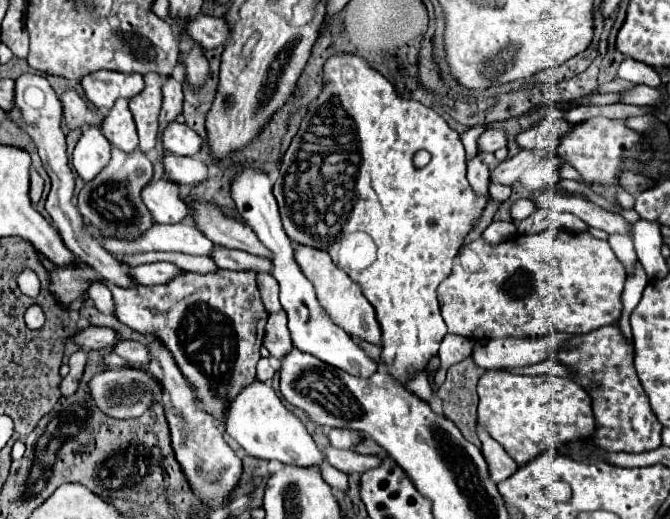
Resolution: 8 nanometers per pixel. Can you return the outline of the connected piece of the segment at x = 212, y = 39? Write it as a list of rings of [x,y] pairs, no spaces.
[[[198,14],[194,20],[182,24],[180,30],[186,36],[190,36],[196,44],[200,44],[204,50],[212,50],[224,44],[230,36],[230,28],[224,18],[214,18],[206,14]]]

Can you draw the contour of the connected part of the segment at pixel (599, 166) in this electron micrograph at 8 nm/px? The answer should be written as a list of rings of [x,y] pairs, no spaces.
[[[592,118],[586,120],[578,126],[574,126],[574,130],[570,134],[566,134],[558,146],[558,156],[562,156],[570,166],[574,166],[580,176],[588,182],[588,184],[598,184],[598,186],[616,186],[618,184],[618,172],[622,166],[622,154],[634,146],[638,146],[638,142],[642,140],[642,136],[630,128],[624,126],[624,120],[608,120],[608,118]]]

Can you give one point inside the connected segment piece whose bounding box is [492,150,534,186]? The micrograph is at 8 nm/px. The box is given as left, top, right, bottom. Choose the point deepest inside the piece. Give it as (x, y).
(509, 171)

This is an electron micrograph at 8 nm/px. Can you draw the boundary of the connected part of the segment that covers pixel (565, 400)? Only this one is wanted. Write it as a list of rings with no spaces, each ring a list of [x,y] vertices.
[[[488,370],[478,382],[478,396],[478,424],[502,444],[518,466],[534,460],[552,446],[588,438],[594,432],[590,398],[568,378],[532,378]]]

